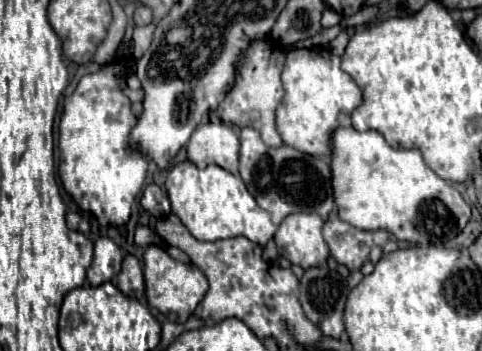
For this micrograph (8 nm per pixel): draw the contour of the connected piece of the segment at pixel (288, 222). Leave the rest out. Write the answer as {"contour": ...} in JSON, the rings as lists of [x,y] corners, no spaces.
{"contour":[[[293,213],[285,217],[275,233],[279,253],[303,269],[315,267],[329,257],[329,247],[321,235],[323,219],[317,213]]]}

